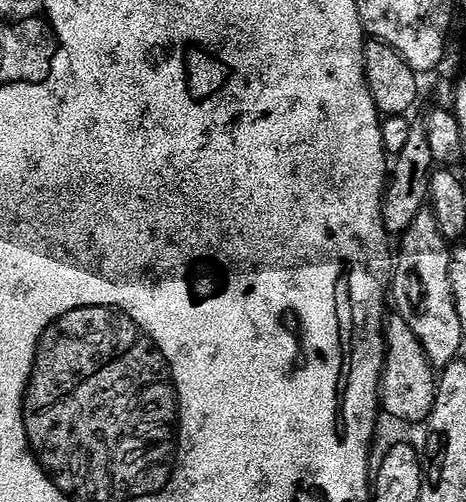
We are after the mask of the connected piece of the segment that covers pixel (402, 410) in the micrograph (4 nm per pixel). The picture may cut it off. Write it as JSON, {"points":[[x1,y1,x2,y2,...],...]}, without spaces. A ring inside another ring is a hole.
{"points":[[398,315,387,318,384,326,384,376,380,378,380,400,383,412,400,421,427,422,436,403,437,370,428,361,422,343]]}

